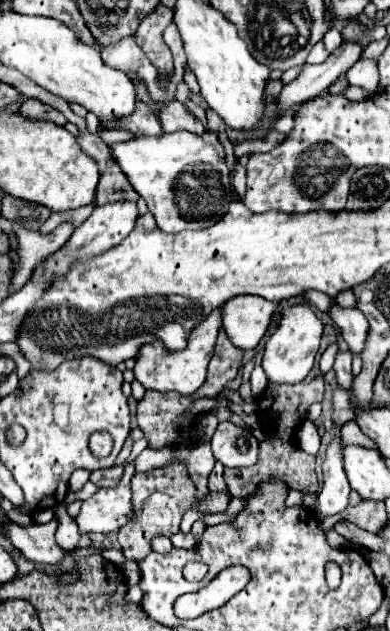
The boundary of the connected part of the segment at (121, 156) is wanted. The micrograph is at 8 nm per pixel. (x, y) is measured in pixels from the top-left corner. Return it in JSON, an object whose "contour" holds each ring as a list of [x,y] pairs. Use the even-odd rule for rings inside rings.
{"contour":[[[181,130],[161,136],[139,136],[129,142],[113,144],[111,152],[133,188],[145,198],[161,232],[177,234],[181,230],[209,228],[227,214],[233,190],[217,134],[203,132],[197,136]]]}

